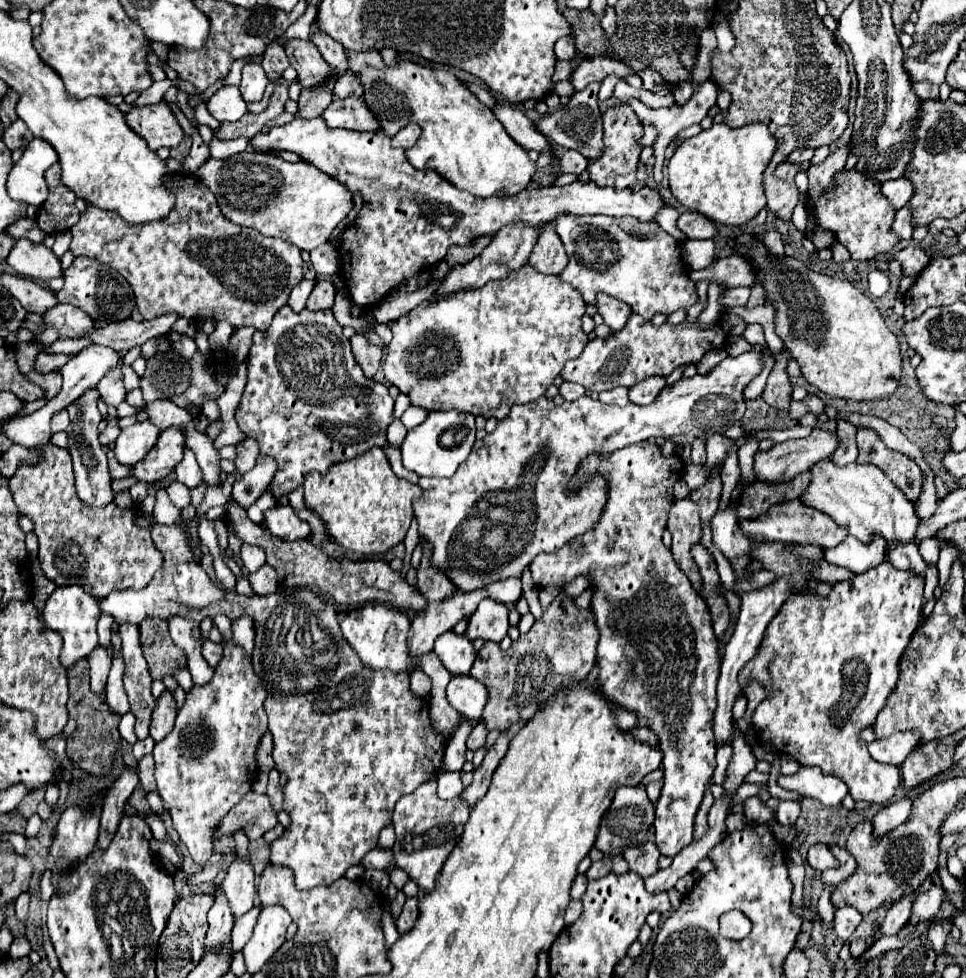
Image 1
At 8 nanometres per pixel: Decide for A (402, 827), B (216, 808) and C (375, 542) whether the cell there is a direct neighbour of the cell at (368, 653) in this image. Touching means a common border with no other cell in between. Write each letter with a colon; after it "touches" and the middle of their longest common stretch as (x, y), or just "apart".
A: apart
B: apart
C: apart

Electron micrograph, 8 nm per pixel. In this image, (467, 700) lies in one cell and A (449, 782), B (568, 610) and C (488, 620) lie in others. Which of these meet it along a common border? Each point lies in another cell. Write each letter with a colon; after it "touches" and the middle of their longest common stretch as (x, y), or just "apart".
A: apart
B: touches (486, 691)
C: apart

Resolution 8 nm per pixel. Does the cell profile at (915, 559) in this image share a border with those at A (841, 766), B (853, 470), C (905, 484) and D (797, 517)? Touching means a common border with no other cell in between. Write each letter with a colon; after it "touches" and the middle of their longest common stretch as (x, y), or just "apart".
A: touches (904, 570)
B: touches (902, 544)
C: apart
D: apart

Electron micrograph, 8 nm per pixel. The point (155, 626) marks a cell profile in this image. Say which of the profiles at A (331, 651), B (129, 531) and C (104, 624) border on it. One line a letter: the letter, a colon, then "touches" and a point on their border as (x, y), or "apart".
A: touches (152, 618)
B: apart
C: apart

